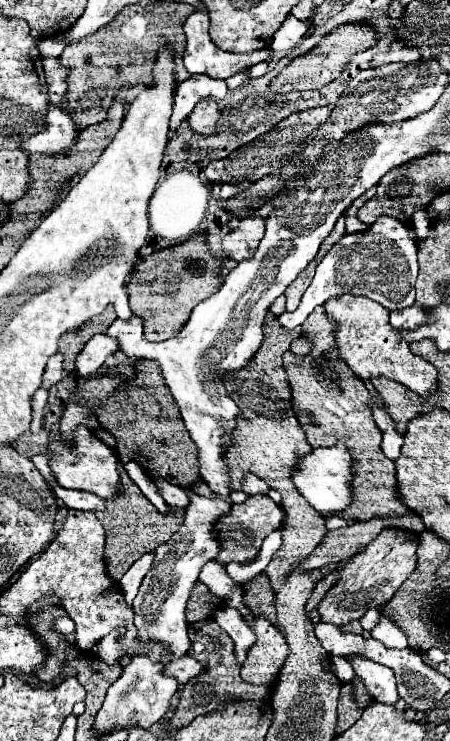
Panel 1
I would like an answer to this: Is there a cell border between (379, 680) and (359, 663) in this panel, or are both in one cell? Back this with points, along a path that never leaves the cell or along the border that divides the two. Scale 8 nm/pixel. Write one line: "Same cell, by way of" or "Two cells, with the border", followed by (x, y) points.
Same cell, by way of (372, 668)

